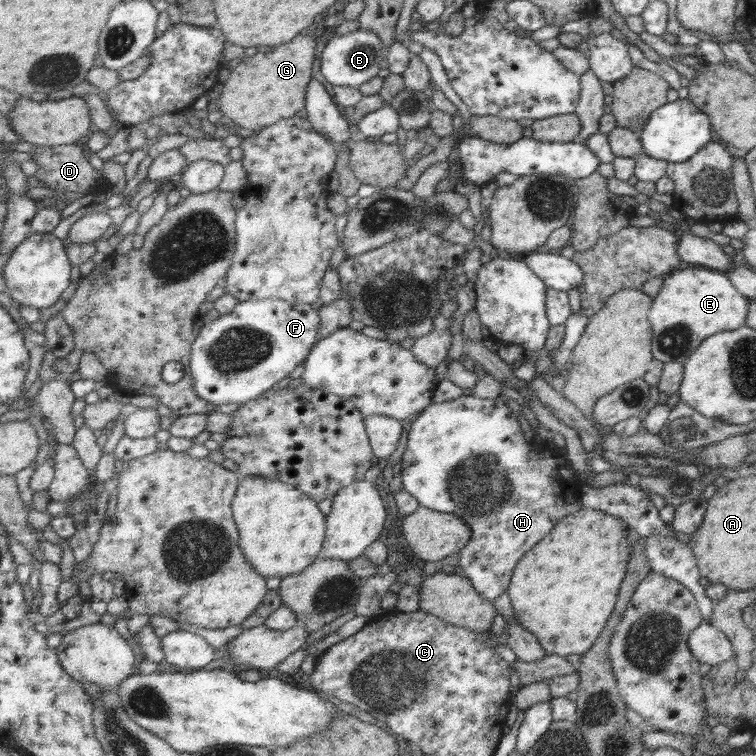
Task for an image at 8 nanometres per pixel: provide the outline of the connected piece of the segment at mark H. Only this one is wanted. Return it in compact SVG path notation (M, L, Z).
M464 395L456 400L448 402L436 403L430 405L411 426L409 432L409 443L407 451L401 460L403 466L402 480L405 484L405 490L410 492L416 499L428 508L433 508L440 512L450 512L461 515L463 519L472 527L474 532L473 539L466 549L461 553L461 561L459 565L463 568L465 576L473 580L474 586L486 597L486 600L496 602L498 596L502 596L507 592L513 583L513 576L524 556L540 542L544 540L557 526L561 520L566 519L576 512L585 510L585 504L582 495L585 494L585 485L580 481L579 472L574 468L573 463L567 458L562 457L559 445L555 448L539 443L538 440L528 440L528 436L524 434L524 428L520 426L518 416L514 410L514 405L503 397L498 398L480 398L477 396Z

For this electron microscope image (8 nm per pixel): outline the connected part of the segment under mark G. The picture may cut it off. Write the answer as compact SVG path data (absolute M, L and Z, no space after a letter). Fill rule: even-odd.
M310 34L298 35L287 45L274 47L273 51L267 53L250 52L224 84L218 104L225 118L231 118L241 127L261 131L305 110L310 82L315 81L316 54L319 54L318 42Z

